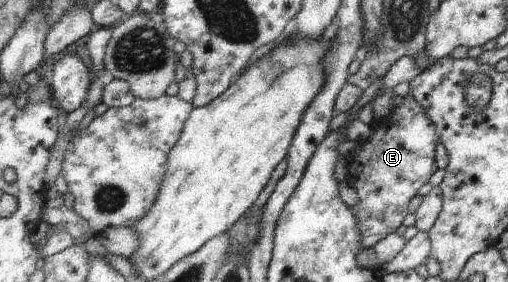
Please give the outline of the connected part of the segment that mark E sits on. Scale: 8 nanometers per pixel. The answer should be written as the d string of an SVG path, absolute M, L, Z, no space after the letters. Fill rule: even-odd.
M410 92L403 98L404 102L394 107L389 115L376 118L369 125L372 136L364 141L366 146L362 152L372 152L371 161L360 162L360 158L348 156L347 181L360 198L358 206L350 210L358 220L360 238L366 249L374 248L390 234L396 234L396 230L404 224L408 216L408 204L438 170L436 148L441 142L438 130L426 110Z

